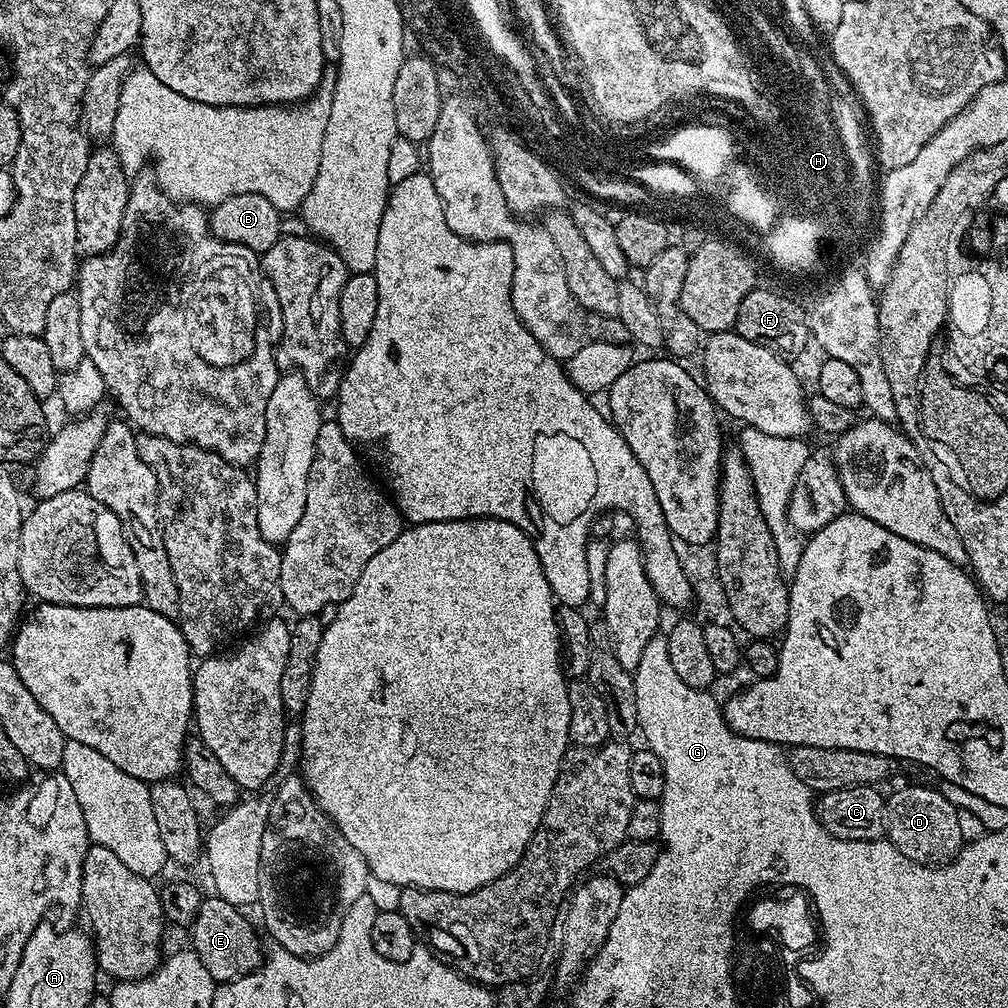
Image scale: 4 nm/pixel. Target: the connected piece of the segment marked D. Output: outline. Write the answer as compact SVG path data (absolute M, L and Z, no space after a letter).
M912 784L909 788L896 788L892 793L887 793L884 801L884 831L891 847L902 850L906 858L919 864L939 866L951 861L965 843L962 830L958 827L958 811L954 805L941 794L939 787L923 788L920 784Z

